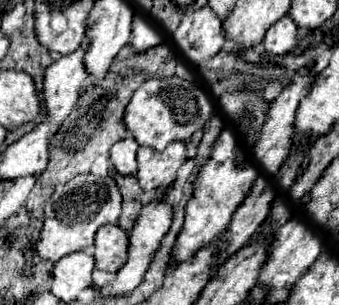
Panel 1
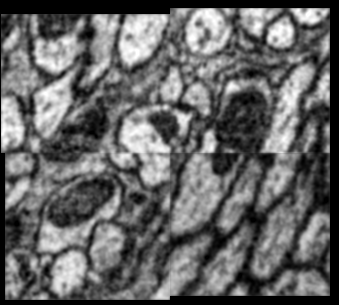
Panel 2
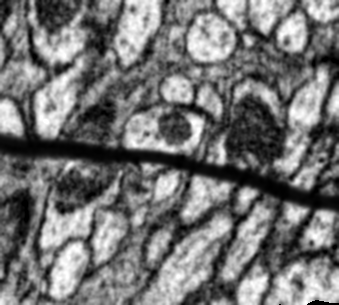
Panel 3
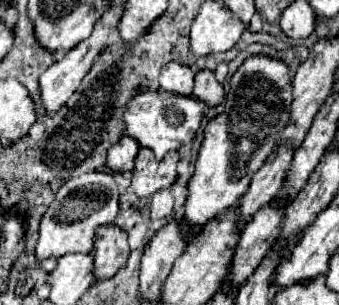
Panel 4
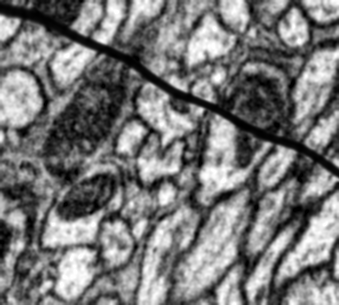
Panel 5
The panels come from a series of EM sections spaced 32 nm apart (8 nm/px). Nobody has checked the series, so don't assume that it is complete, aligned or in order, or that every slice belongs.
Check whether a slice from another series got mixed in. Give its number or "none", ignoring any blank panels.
none

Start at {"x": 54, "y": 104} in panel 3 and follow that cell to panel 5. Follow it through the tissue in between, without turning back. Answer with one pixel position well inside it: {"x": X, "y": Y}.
{"x": 70, "y": 63}

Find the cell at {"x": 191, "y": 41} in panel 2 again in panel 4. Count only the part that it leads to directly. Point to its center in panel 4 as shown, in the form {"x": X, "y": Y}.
{"x": 215, "y": 30}

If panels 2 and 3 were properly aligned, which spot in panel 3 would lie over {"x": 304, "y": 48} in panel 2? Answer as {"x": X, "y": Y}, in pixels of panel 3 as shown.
{"x": 314, "y": 54}

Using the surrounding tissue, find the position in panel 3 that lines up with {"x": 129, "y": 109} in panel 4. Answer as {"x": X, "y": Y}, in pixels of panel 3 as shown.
{"x": 130, "y": 127}

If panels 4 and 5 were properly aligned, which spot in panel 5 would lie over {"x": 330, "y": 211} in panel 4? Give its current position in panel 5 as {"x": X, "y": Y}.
{"x": 335, "y": 200}

